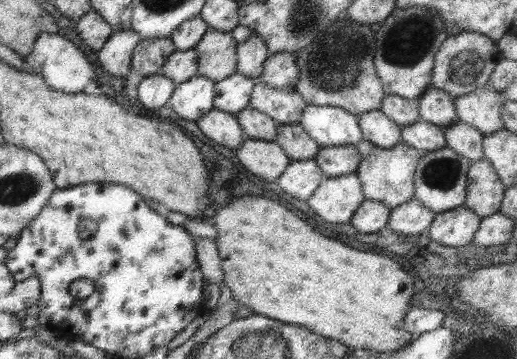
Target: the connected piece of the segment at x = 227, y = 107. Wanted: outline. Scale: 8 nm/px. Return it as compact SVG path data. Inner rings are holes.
M234 73L214 83L213 108L235 115L249 106L252 87L258 81L256 78Z

